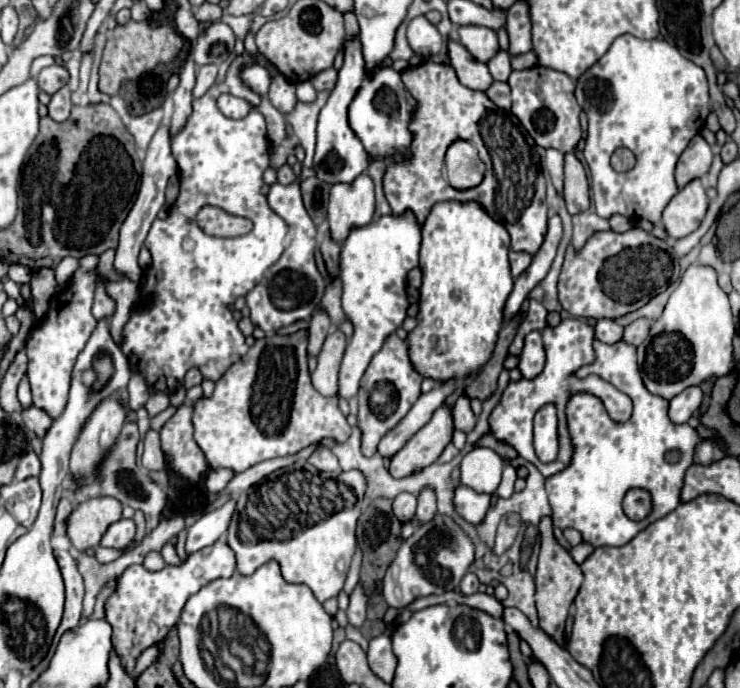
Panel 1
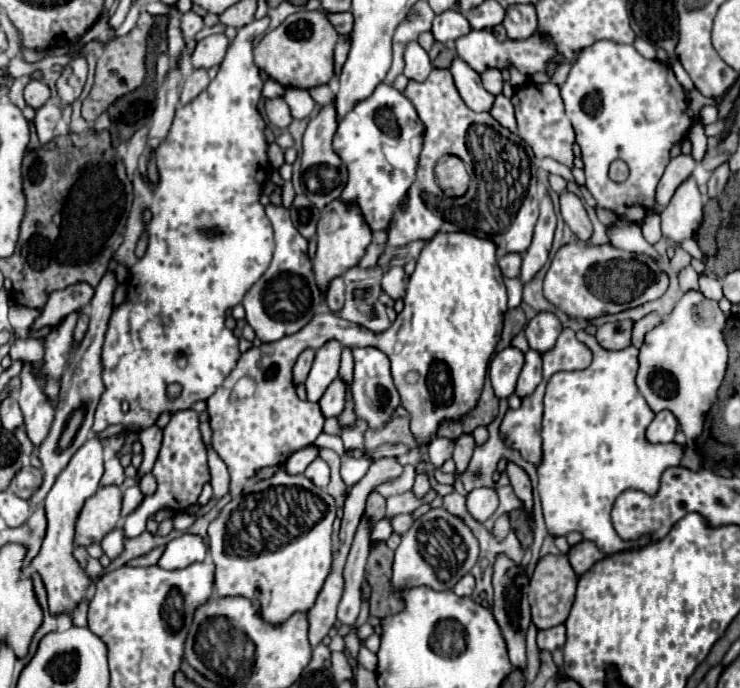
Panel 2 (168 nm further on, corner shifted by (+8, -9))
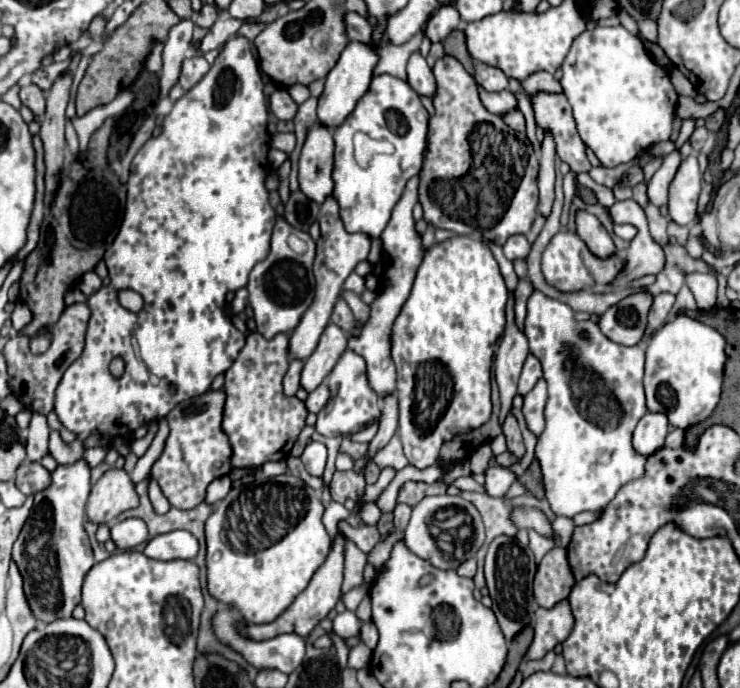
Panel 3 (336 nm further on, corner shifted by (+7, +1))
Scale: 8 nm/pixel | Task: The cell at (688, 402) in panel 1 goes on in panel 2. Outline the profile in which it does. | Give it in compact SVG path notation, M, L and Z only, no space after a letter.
M659 412L655 414L653 422L645 430L645 438L651 444L667 444L673 442L673 436L677 432L677 420L671 412Z

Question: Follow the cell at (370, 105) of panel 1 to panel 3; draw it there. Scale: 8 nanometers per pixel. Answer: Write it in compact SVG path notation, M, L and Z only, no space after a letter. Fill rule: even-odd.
M390 74L372 78L368 92L358 100L354 112L334 130L336 156L334 156L334 198L340 204L340 216L348 232L364 232L372 238L380 236L390 222L392 208L400 200L406 182L416 176L422 168L426 134L428 134L428 112L422 106L418 94L408 82ZM356 132L364 132L372 138L386 138L394 144L392 166L384 168L360 168L354 158L352 138Z

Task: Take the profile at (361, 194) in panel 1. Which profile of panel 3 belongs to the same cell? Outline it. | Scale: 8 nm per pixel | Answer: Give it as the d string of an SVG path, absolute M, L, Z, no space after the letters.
M334 196L326 198L326 202L320 208L320 216L318 216L318 224L322 230L322 236L316 244L316 260L314 260L314 276L316 276L316 298L312 302L312 306L304 312L300 324L296 326L296 330L290 334L290 356L292 358L308 358L316 346L318 340L324 332L324 328L330 322L330 314L332 308L342 292L342 284L348 278L348 274L356 268L358 262L368 258L370 252L370 236L368 234L348 234L342 218L340 218L340 206L336 202Z

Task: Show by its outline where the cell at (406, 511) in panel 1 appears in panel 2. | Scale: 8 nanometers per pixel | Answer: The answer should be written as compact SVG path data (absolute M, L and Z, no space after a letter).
M387 518L379 520L375 526L373 526L373 536L371 536L371 544L375 542L385 542L389 536L391 536L393 528L391 528L391 522Z

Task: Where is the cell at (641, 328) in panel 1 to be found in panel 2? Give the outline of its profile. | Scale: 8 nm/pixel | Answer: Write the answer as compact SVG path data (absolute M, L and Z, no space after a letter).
M651 312L651 314L647 314L645 318L637 320L637 322L635 322L635 328L633 328L633 346L635 346L635 348L641 348L645 334L651 332L657 324L661 324L661 320L663 320L663 316L657 314L657 312Z

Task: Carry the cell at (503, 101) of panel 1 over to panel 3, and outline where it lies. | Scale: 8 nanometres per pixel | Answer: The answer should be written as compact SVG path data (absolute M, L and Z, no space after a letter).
M514 108L514 110L506 112L506 114L502 116L502 120L504 120L504 122L510 126L510 128L524 132L524 116L522 116L522 112L520 112L518 108Z

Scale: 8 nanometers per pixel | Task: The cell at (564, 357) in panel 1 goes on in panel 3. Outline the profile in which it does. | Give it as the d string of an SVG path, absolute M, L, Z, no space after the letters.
M538 380L538 384L524 396L522 406L528 430L536 436L544 430L544 404L546 404L546 380Z

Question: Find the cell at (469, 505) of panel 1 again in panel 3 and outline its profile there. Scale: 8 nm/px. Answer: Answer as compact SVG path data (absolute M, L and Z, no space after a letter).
M502 466L488 468L486 470L486 482L484 482L486 494L492 498L502 498L514 480L516 480L516 476Z

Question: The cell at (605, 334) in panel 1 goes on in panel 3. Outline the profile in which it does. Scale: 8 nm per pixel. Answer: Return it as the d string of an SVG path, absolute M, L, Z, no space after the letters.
M634 294L624 300L620 300L616 306L608 308L600 316L600 330L614 342L624 346L634 346L640 342L644 328L646 328L646 316L652 306L650 294Z

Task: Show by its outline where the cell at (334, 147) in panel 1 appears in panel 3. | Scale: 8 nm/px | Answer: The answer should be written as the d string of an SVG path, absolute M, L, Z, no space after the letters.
M316 124L308 130L308 138L300 154L300 190L314 202L322 204L334 190L334 140L332 132L324 124Z

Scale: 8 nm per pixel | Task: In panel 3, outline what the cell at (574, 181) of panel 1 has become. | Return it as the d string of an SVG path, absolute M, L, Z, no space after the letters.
M578 210L576 224L578 224L578 236L586 242L590 252L596 254L598 258L606 258L616 250L610 234L606 232L606 228L600 224L600 220L594 214L588 214L586 210Z

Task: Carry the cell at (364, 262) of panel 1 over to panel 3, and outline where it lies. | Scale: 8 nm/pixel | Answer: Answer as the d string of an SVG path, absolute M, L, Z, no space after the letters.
M322 382L314 392L310 392L308 400L306 400L306 408L310 412L318 412L326 406L326 402L330 400L330 388L326 386L326 382Z

